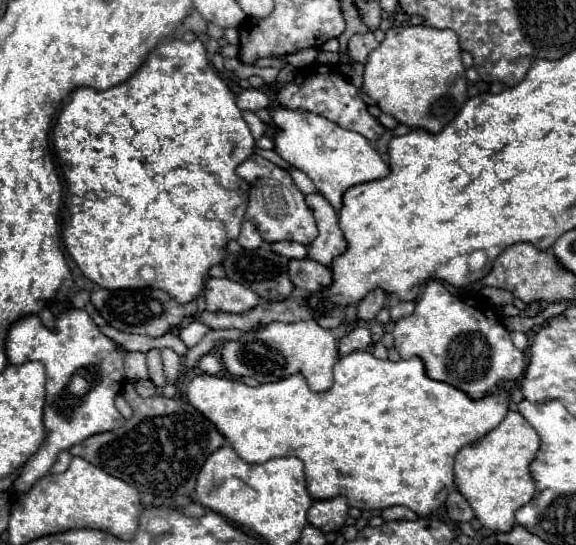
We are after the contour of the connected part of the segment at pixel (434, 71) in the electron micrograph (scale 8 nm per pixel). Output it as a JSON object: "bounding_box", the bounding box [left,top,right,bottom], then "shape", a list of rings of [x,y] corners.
{"bounding_box":[363,25,467,133],"shape":[[[427,25],[393,27],[383,43],[371,51],[365,63],[363,91],[381,107],[409,127],[439,133],[451,123],[467,101],[467,77],[455,31]]]}

